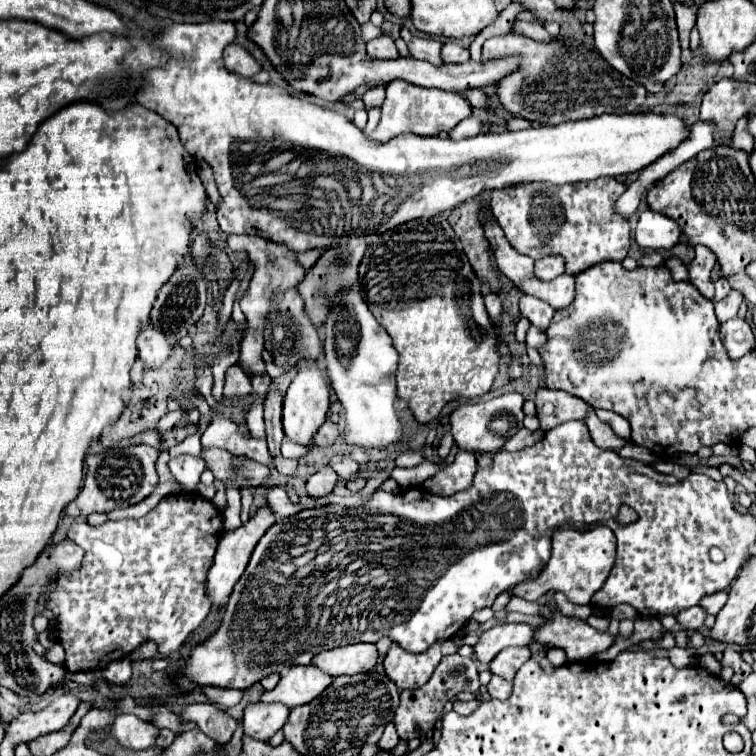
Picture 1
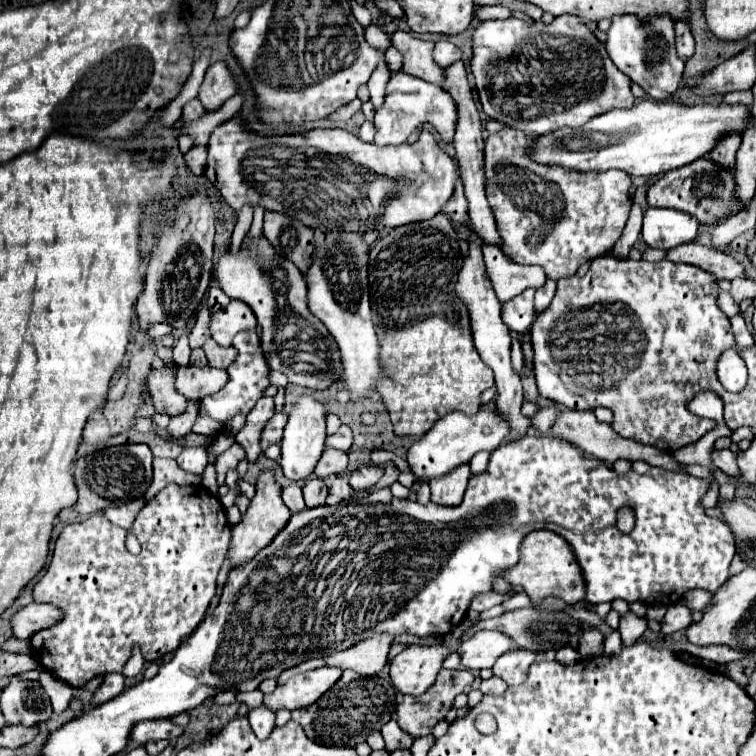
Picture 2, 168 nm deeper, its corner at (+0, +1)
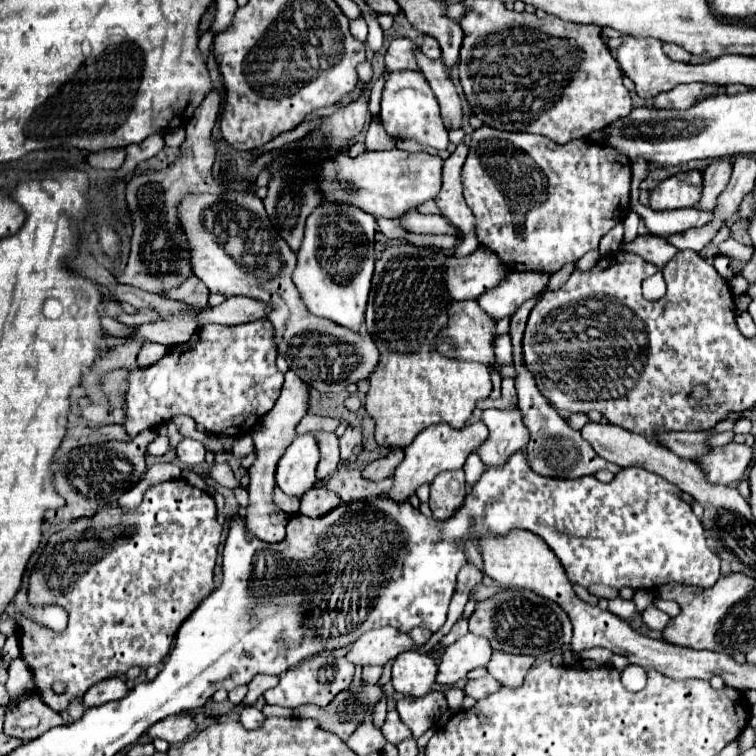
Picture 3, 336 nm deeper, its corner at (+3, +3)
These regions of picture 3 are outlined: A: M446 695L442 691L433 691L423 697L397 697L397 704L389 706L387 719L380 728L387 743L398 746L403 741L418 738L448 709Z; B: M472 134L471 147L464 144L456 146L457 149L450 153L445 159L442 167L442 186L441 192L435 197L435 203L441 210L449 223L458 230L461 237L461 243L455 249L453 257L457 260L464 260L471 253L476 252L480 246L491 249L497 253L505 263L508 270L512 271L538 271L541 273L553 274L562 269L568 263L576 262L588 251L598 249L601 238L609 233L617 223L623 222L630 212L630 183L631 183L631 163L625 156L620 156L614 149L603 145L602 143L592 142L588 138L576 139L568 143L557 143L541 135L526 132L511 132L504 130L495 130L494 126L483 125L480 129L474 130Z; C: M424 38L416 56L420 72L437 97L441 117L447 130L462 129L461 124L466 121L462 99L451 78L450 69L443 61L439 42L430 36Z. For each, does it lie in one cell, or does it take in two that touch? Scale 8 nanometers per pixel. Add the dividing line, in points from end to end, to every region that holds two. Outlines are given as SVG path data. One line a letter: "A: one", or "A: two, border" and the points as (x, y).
A: two, border (394, 705), (400, 720), (414, 737)
B: two, border (468, 148), (461, 168), (462, 194), (474, 216), (475, 234), (480, 245)
C: two, border (419, 48), (430, 58), (441, 58)

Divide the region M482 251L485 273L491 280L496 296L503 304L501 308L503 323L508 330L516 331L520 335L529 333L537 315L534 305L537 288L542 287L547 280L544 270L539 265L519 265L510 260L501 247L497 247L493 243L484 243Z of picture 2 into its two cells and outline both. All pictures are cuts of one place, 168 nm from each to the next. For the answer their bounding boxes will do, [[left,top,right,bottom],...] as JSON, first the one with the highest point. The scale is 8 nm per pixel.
[[482,243,546,304],[501,288,537,335]]

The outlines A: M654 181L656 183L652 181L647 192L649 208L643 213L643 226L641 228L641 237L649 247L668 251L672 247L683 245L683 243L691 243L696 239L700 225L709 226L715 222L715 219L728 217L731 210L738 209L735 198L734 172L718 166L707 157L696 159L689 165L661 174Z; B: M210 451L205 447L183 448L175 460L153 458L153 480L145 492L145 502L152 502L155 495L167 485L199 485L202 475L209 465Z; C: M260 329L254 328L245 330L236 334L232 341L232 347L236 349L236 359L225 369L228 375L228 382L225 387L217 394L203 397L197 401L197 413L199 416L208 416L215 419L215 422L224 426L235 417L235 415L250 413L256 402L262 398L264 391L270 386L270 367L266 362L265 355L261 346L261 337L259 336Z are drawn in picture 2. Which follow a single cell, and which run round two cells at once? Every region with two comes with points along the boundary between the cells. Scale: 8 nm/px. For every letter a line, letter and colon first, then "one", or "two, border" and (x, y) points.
A: two, border (649, 207), (683, 210), (692, 214), (701, 224)
B: two, border (175, 460), (185, 470), (200, 474)
C: one

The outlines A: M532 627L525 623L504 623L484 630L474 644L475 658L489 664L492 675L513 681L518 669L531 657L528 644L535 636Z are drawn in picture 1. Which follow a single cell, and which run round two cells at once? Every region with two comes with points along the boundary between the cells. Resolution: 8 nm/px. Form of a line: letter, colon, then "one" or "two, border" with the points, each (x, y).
A: two, border (527, 647), (525, 645), (504, 647), (490, 663)

